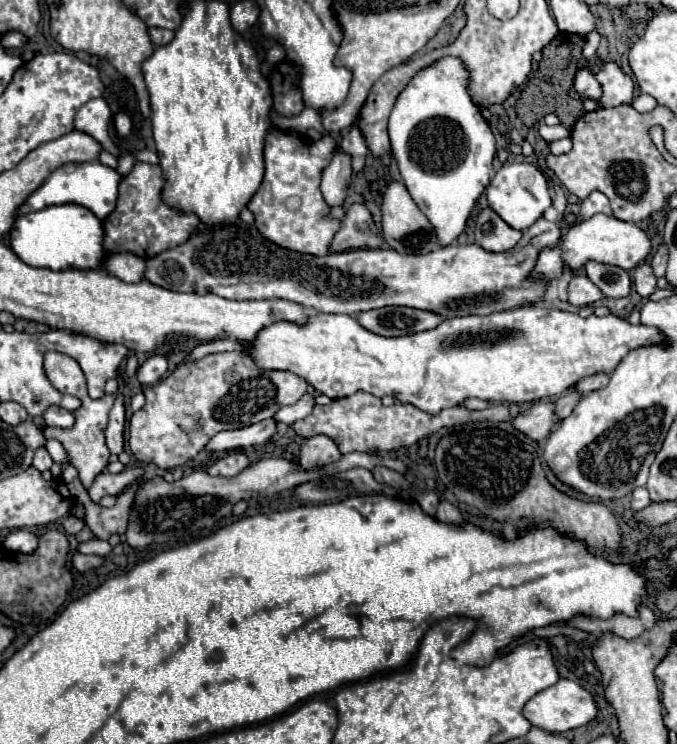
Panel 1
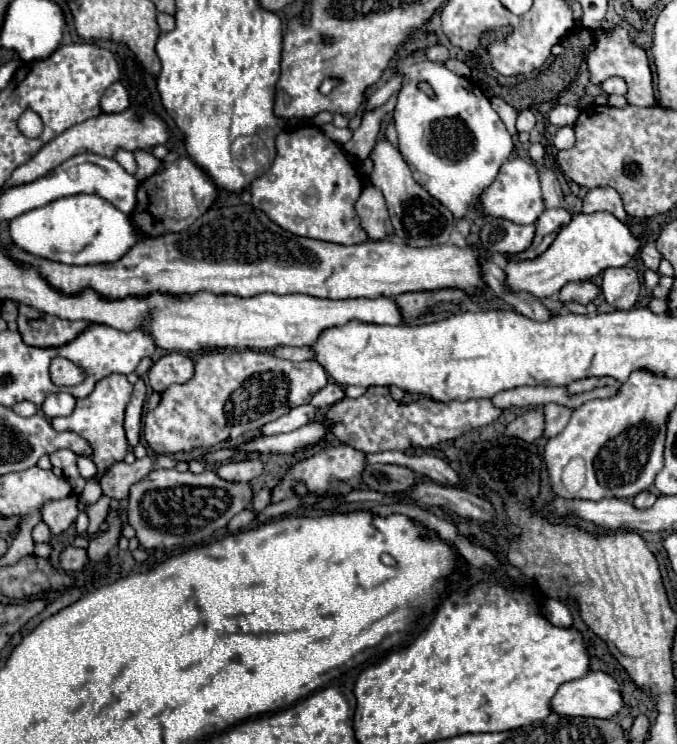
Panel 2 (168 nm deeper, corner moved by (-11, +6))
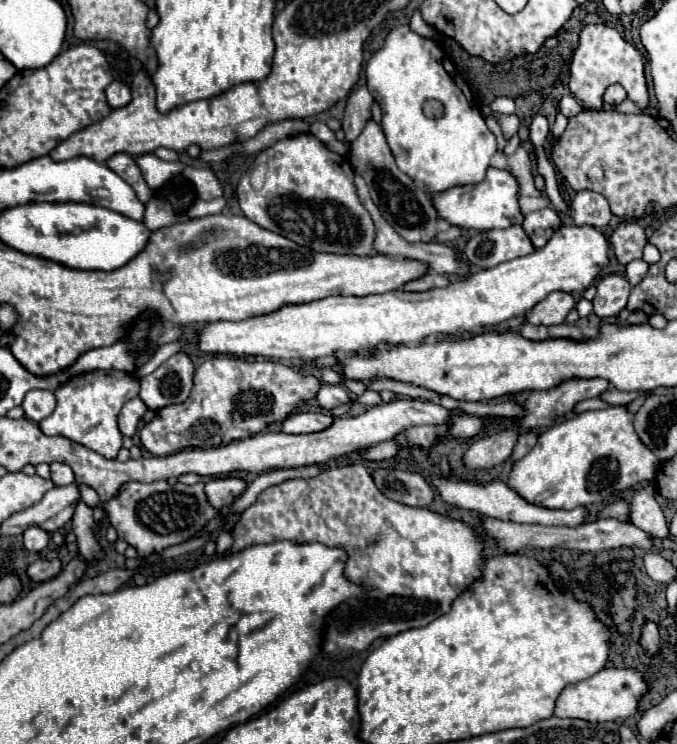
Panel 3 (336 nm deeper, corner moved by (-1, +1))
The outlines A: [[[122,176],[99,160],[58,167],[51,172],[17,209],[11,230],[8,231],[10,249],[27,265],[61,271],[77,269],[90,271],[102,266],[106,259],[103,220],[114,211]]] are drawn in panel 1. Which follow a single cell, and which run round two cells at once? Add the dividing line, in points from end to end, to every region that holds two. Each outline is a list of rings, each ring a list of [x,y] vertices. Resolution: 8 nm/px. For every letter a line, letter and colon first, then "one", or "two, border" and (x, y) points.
A: two, border (16, 216), (39, 210), (51, 204), (74, 202), (88, 208), (102, 220)

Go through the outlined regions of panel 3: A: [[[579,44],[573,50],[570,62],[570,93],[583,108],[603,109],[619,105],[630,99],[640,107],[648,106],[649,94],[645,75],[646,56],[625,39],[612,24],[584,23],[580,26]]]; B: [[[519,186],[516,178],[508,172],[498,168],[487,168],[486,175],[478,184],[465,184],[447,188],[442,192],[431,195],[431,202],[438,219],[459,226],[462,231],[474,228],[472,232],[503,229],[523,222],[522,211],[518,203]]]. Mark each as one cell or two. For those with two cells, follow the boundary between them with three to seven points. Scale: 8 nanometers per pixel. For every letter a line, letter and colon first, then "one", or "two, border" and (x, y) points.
A: two, border (627, 98), (625, 89), (619, 83), (614, 83), (603, 93), (602, 102), (604, 106)
B: one

